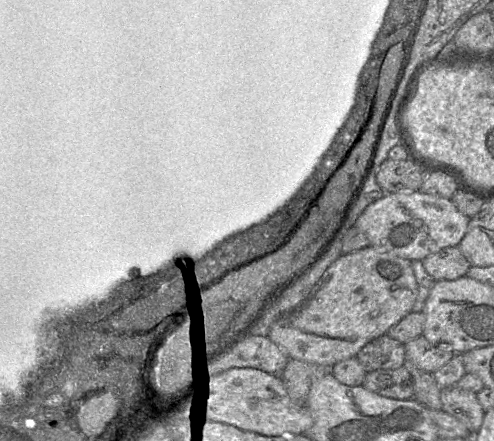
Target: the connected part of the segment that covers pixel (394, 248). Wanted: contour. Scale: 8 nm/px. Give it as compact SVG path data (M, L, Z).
M419 190L386 193L363 210L354 226L366 235L375 248L407 260L422 260L445 247L458 247L468 223L469 218L457 209L451 198Z

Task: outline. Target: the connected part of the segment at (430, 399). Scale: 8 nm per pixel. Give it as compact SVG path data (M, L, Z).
M405 359L404 366L412 377L413 398L429 409L441 410L442 388L436 383L433 373L418 368L409 359Z

